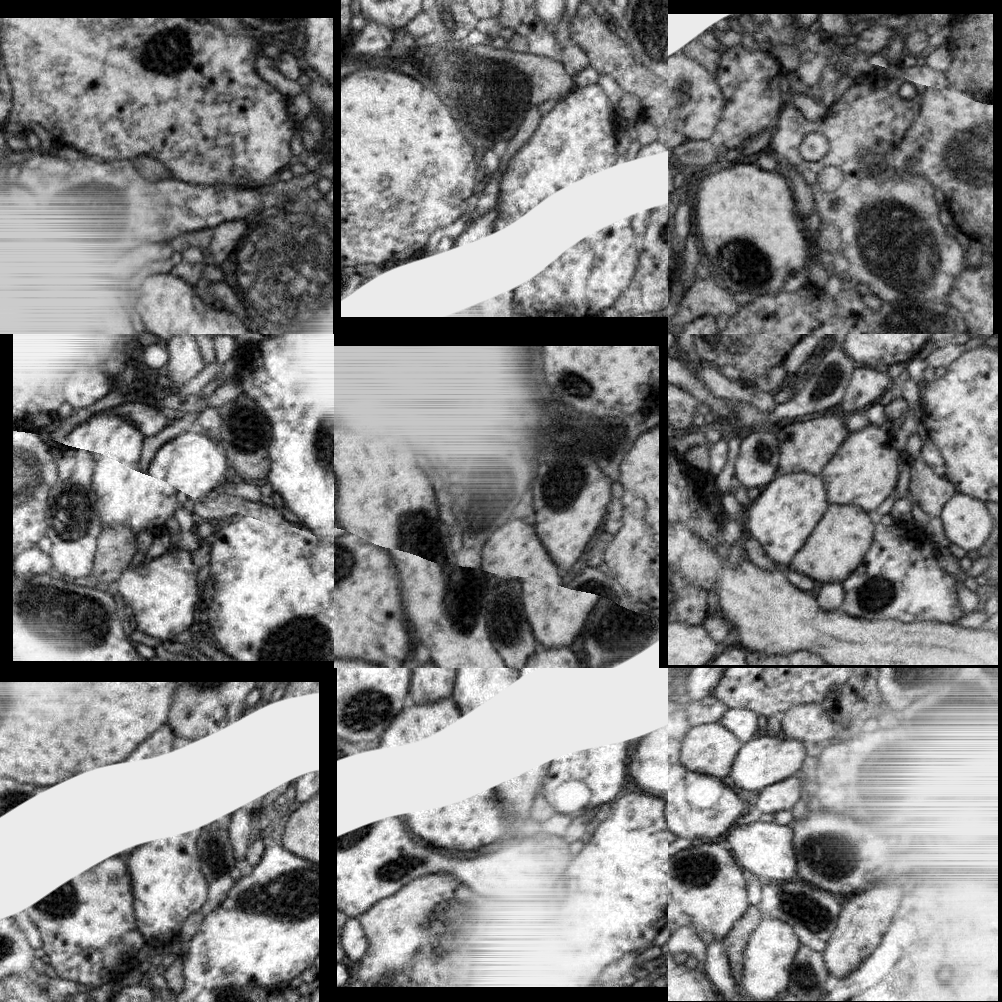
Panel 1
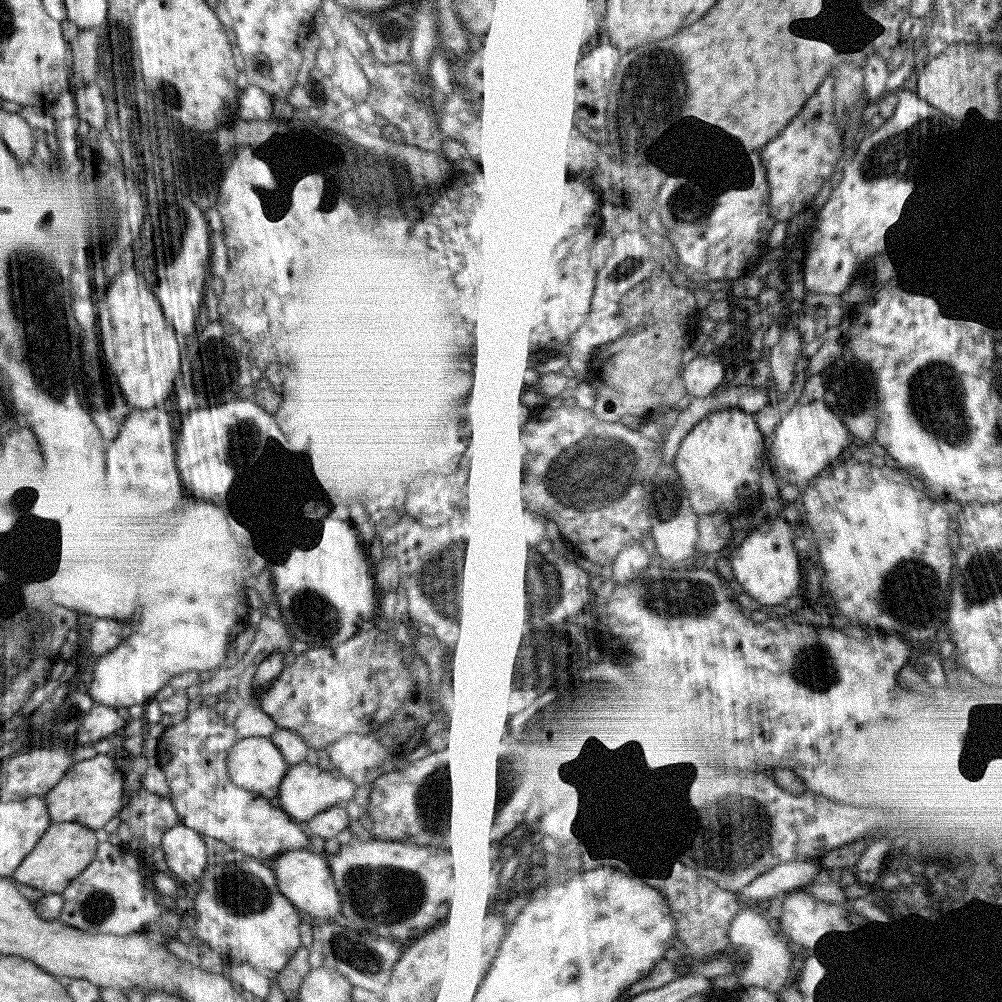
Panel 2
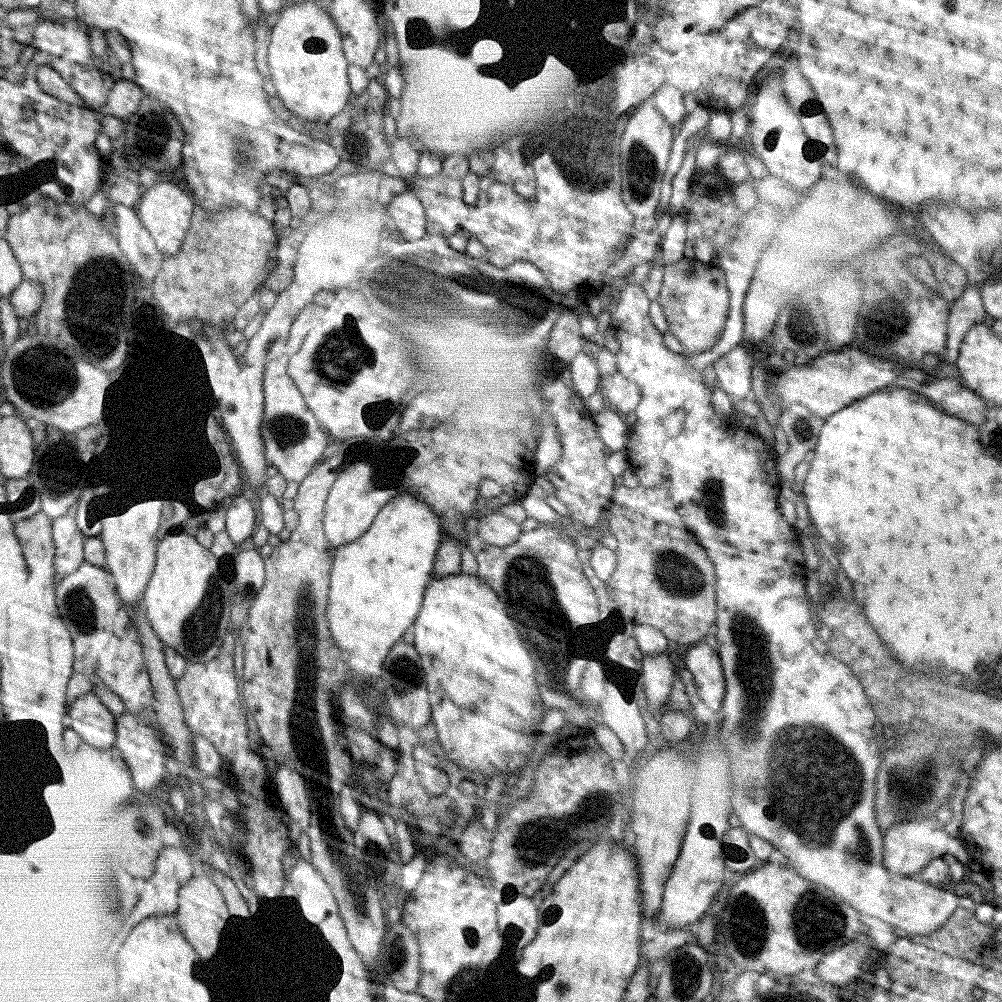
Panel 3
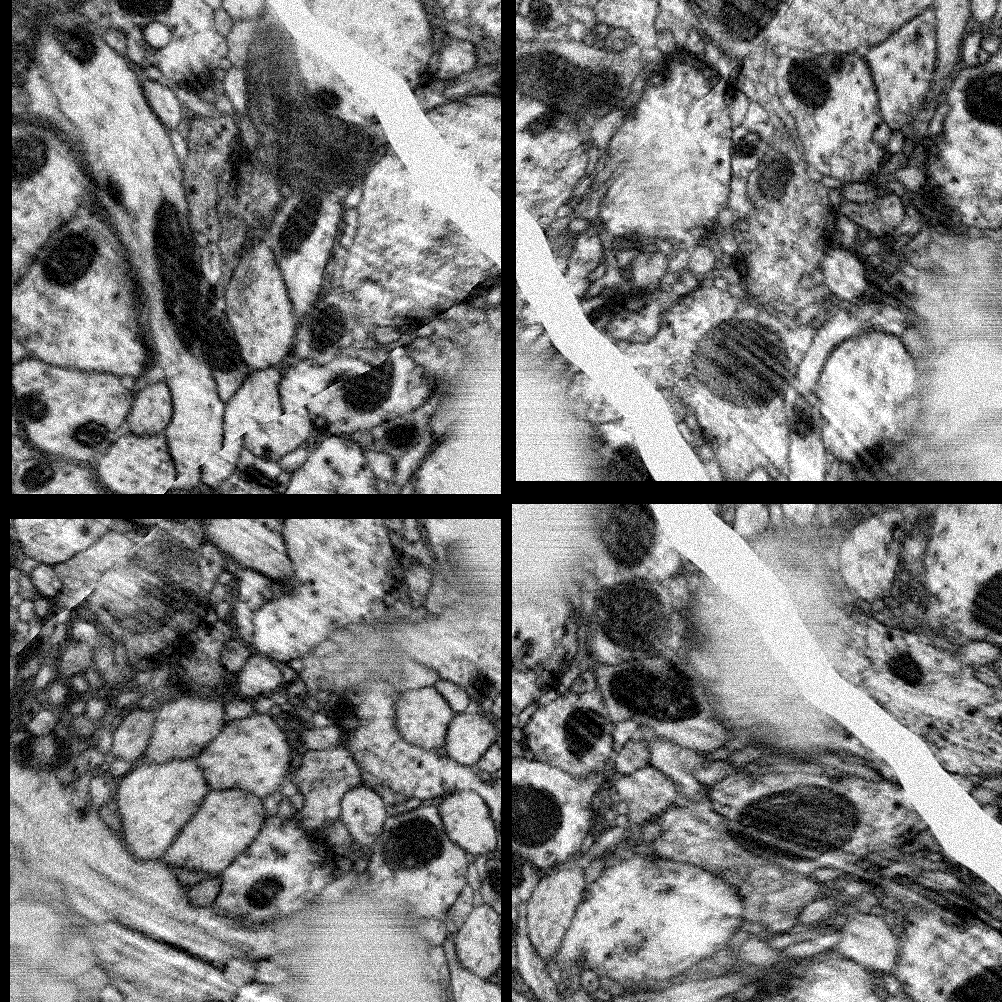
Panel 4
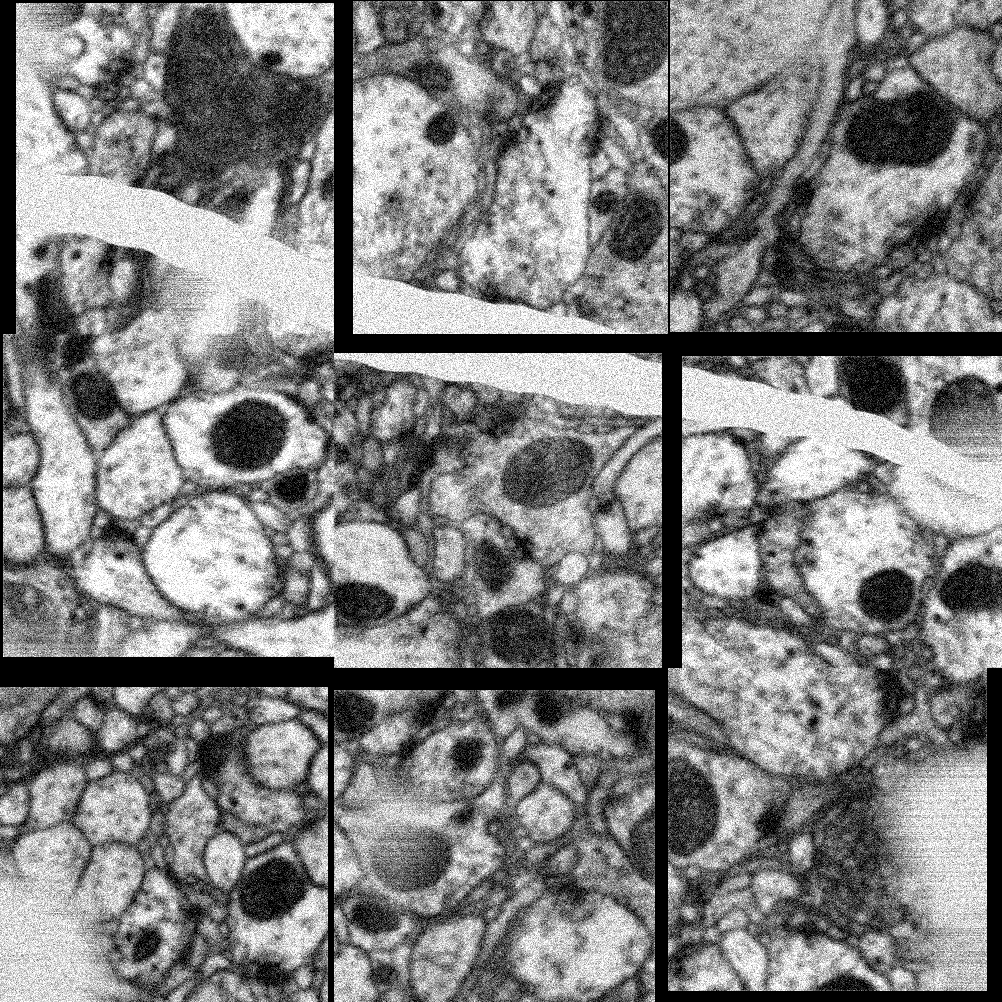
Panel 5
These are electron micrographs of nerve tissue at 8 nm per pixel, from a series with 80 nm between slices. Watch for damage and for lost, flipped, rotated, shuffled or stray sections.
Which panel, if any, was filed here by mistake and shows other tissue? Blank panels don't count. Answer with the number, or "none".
3

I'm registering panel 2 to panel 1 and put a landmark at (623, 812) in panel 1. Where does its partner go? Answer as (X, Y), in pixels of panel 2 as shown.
(183, 519)

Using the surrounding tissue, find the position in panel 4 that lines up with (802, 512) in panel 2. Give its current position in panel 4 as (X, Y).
(931, 473)

